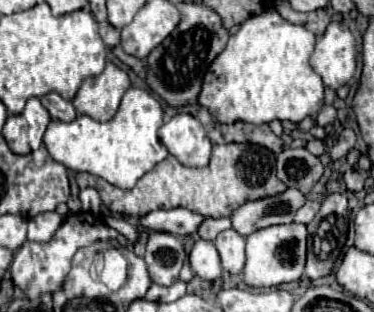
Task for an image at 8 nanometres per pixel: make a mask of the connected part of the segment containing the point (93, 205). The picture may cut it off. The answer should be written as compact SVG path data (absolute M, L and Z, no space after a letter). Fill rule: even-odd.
M91 187L83 189L79 193L79 199L81 199L81 205L83 205L83 211L91 211L91 213L99 213L101 211L101 199L99 199L99 193Z

